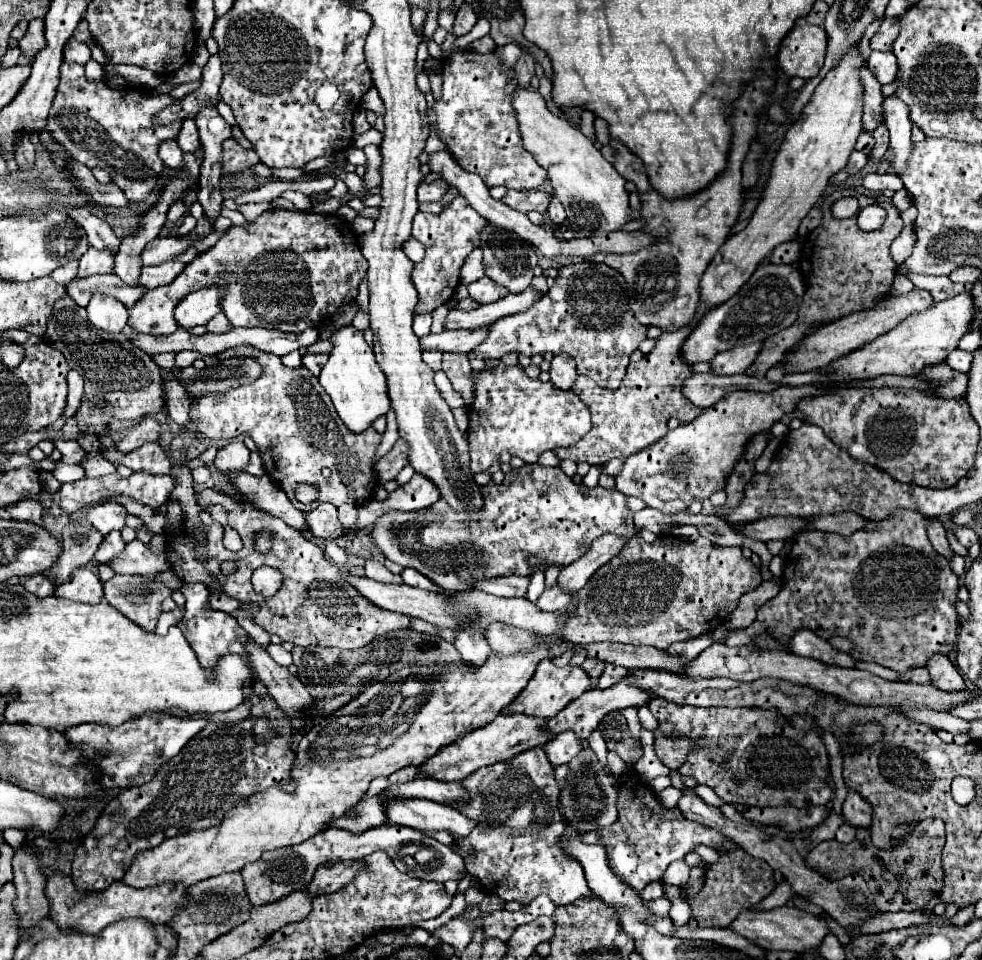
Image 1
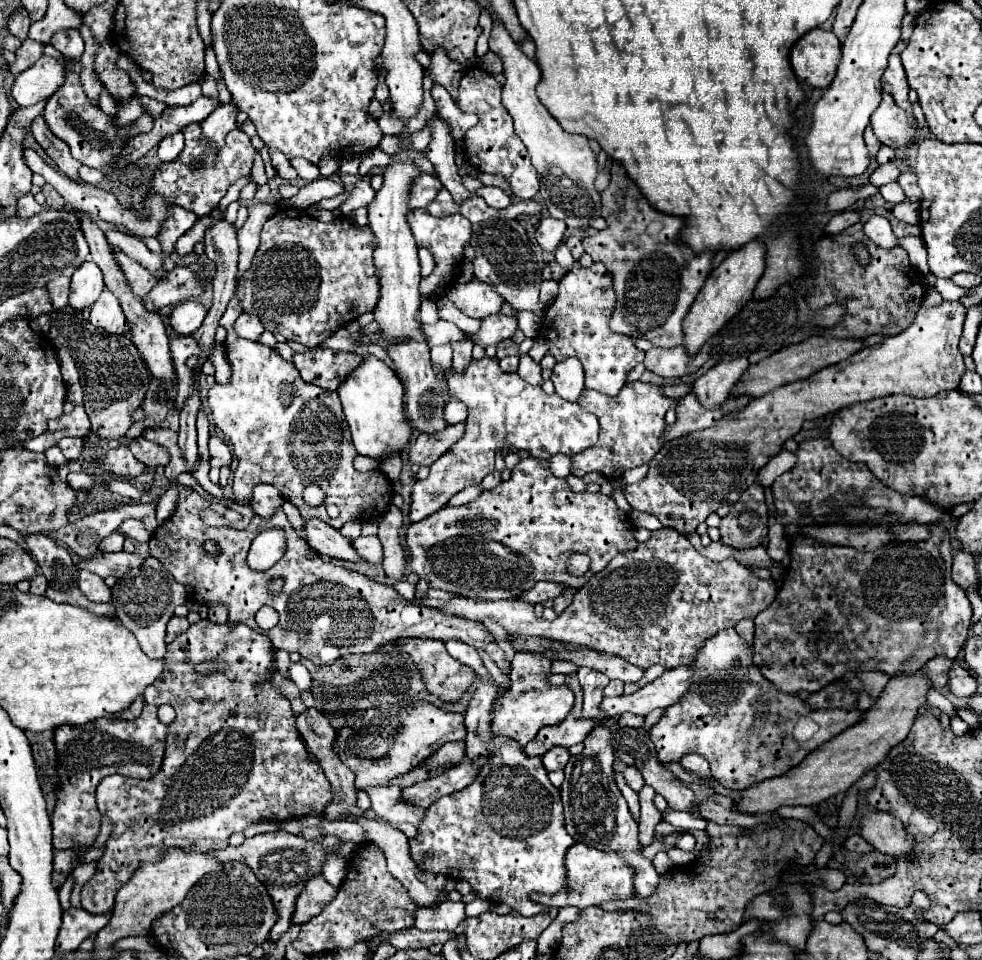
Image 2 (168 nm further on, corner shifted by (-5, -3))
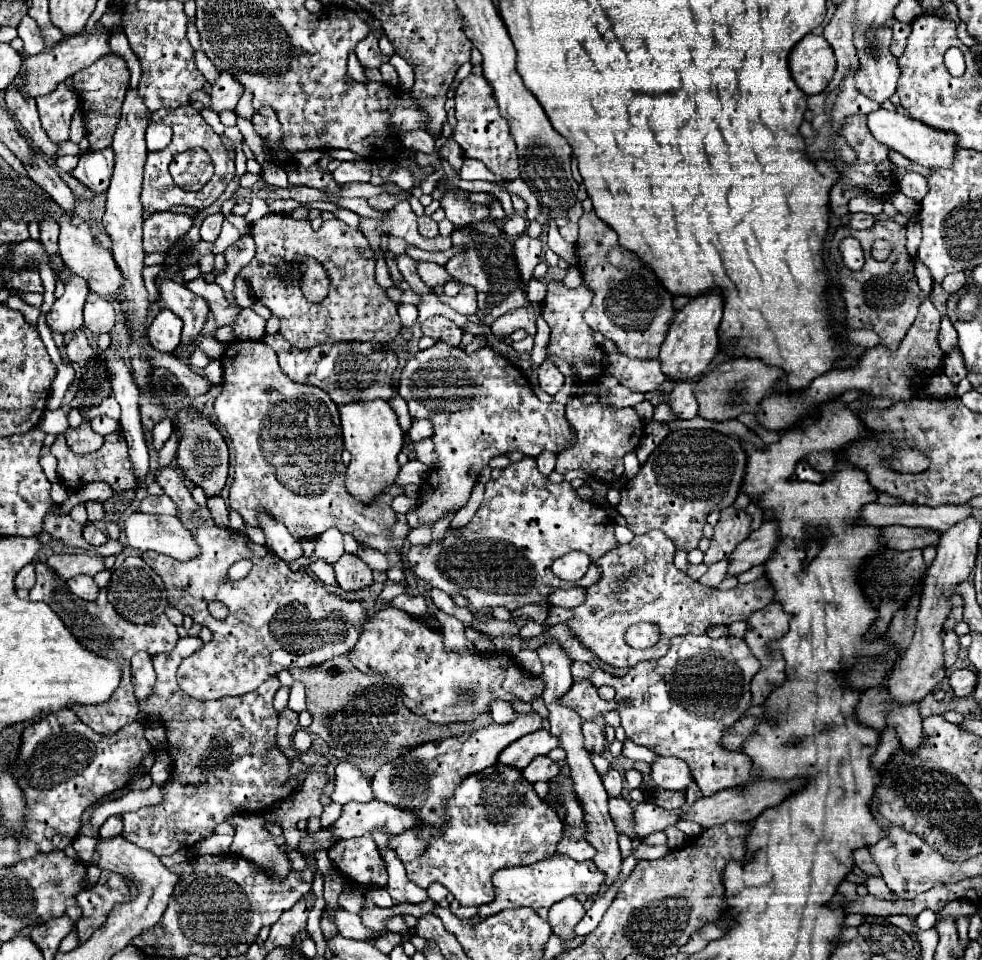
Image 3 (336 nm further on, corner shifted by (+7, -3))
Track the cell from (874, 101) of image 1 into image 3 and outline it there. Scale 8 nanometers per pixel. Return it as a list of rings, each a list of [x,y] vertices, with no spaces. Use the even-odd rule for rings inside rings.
[[[881,107],[867,115],[867,125],[869,125],[871,135],[879,143],[887,145],[893,151],[899,151],[903,157],[907,157],[909,161],[915,161],[923,167],[949,167],[951,159],[957,151],[953,135],[945,135],[945,131],[935,131],[933,127],[925,127],[925,123],[919,123],[917,119],[905,117],[897,111],[887,111]]]

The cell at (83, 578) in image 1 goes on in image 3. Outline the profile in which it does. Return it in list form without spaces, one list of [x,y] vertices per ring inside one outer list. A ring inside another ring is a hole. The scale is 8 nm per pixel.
[[[77,575],[77,577],[69,579],[67,585],[77,597],[81,597],[85,601],[95,601],[99,595],[99,587],[95,585],[93,577],[89,577],[89,575]]]

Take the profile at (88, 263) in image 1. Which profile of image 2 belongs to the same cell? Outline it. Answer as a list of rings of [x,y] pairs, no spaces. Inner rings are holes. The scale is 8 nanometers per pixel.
[[[87,259],[81,267],[77,267],[75,275],[71,277],[71,293],[69,293],[69,305],[73,311],[83,311],[91,307],[101,291],[103,291],[103,275],[95,261]]]

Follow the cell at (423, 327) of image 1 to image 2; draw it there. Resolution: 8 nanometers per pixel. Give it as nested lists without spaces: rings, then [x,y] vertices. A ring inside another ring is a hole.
[[[423,299],[421,307],[419,307],[419,321],[421,323],[435,323],[439,317],[437,317],[437,305],[429,299]]]

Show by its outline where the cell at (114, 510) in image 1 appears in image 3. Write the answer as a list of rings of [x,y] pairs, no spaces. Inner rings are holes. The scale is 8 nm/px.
[[[131,513],[123,523],[123,531],[127,545],[139,551],[157,551],[179,561],[191,559],[199,551],[191,533],[173,515]]]

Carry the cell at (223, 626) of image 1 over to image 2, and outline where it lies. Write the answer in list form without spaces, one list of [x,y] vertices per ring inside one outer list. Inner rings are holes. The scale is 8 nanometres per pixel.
[[[199,621],[195,625],[191,625],[183,635],[179,635],[173,643],[167,645],[167,655],[165,655],[165,671],[163,675],[151,683],[151,687],[147,687],[145,691],[145,703],[151,703],[155,707],[159,705],[165,705],[169,703],[175,711],[177,711],[177,719],[169,725],[171,727],[171,735],[167,737],[167,751],[165,751],[165,759],[163,759],[163,767],[161,771],[149,779],[149,781],[139,781],[139,779],[127,779],[127,777],[121,777],[121,775],[111,775],[107,779],[103,779],[97,787],[97,805],[99,805],[99,811],[109,815],[115,823],[115,831],[113,835],[109,837],[107,845],[105,845],[105,855],[97,861],[97,873],[93,875],[91,881],[87,881],[81,889],[81,905],[85,911],[89,913],[95,913],[95,915],[103,915],[107,911],[113,909],[113,903],[115,903],[115,893],[119,891],[119,887],[123,887],[131,875],[135,873],[135,867],[139,867],[141,861],[147,861],[147,859],[155,859],[155,855],[159,855],[159,851],[163,851],[163,847],[179,847],[181,851],[211,851],[211,849],[225,849],[227,847],[227,841],[231,837],[231,833],[237,833],[237,831],[243,831],[247,825],[251,823],[261,823],[261,821],[287,821],[287,819],[299,819],[299,817],[305,817],[305,815],[321,815],[325,805],[331,801],[331,785],[327,781],[327,777],[323,775],[323,769],[315,763],[315,761],[307,761],[307,747],[295,727],[295,717],[293,717],[293,711],[291,711],[291,705],[287,701],[287,697],[275,689],[271,685],[271,677],[273,677],[273,671],[275,671],[275,649],[271,645],[271,641],[267,639],[267,635],[263,633],[255,633],[253,629],[249,629],[247,625],[239,623],[235,625],[233,629],[225,625],[217,625],[217,623],[211,623],[211,621]],[[215,659],[221,659],[225,663],[223,671],[217,673],[217,675],[197,675],[191,667],[197,665],[197,663],[203,663],[203,661],[215,661]]]

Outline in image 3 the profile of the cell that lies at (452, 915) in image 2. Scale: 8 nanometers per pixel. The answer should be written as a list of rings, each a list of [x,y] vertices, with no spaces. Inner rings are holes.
[[[371,887],[365,891],[365,897],[369,897],[377,907],[381,909],[391,909],[393,907],[393,901],[391,901],[391,895],[387,893],[387,889],[383,887]]]

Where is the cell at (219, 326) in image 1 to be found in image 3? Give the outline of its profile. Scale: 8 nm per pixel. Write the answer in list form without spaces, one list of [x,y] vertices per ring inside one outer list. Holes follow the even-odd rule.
[[[245,307],[245,309],[241,309],[241,313],[233,325],[233,331],[239,339],[259,341],[265,335],[265,319],[261,319],[251,307]]]

